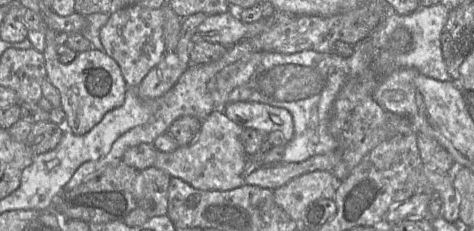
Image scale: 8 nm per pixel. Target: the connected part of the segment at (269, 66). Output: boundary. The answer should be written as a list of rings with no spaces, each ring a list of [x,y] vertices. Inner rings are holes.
[[[302,51],[294,54],[258,52],[218,89],[219,101],[214,110],[223,111],[226,104],[239,101],[258,102],[286,109],[293,117],[294,137],[286,145],[284,161],[301,162],[314,155],[337,150],[337,142],[328,130],[328,119],[331,107],[348,79],[349,68],[346,58],[335,53],[316,51]]]

